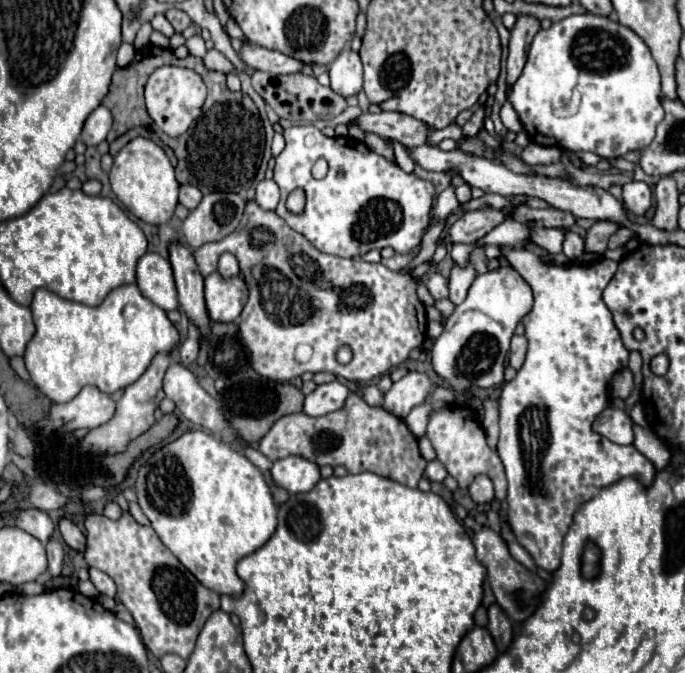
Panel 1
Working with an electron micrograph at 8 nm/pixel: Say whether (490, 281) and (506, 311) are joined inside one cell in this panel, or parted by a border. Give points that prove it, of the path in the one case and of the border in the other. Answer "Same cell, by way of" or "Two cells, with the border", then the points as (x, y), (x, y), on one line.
Same cell, by way of (499, 291)

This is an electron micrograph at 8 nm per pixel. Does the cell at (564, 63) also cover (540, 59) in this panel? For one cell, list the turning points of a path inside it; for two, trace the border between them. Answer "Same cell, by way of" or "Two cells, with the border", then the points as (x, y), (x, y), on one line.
Same cell, by way of (552, 62)

